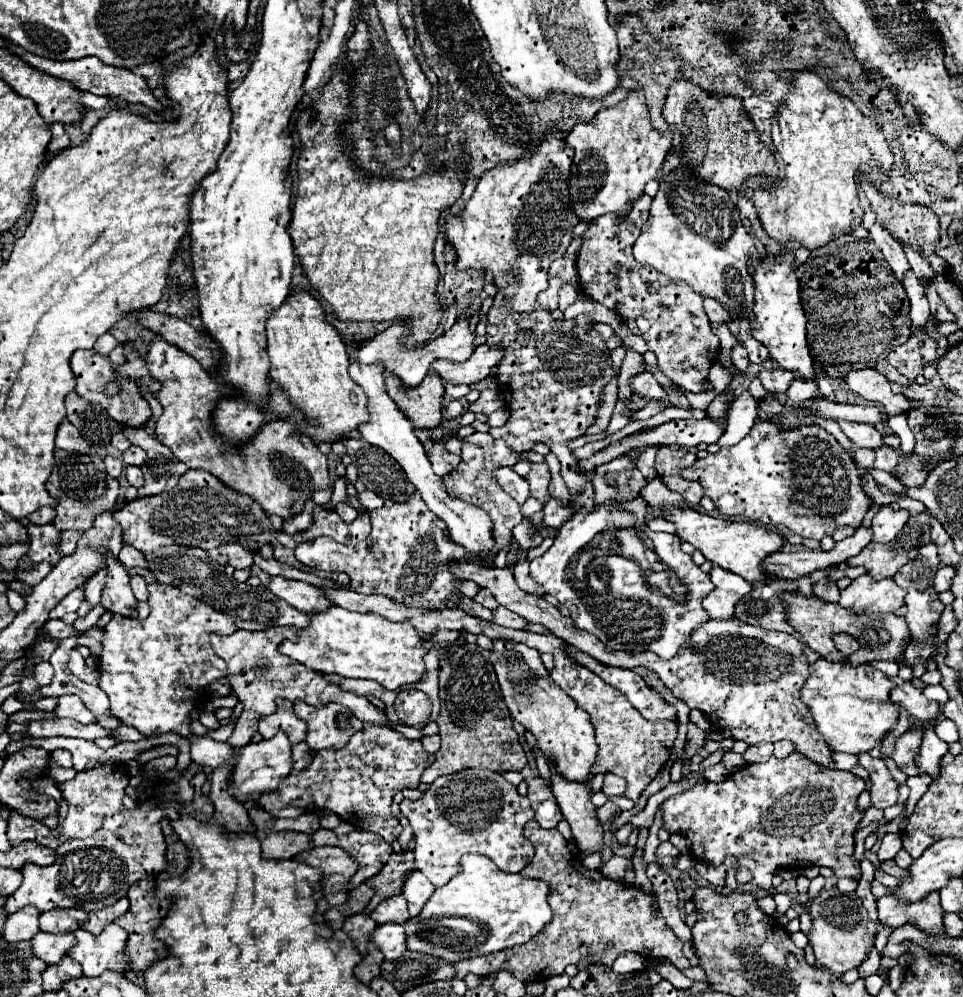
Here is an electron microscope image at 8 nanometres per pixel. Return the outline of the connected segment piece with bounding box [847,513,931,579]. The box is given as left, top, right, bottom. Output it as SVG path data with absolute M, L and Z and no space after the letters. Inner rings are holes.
M929 513L911 515L903 531L891 543L869 543L857 557L847 559L851 567L865 567L867 575L873 579L893 577L903 563L911 561L919 547L929 541L927 521L931 519Z

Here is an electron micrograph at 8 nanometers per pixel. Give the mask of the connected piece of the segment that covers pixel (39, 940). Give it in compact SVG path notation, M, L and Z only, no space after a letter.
M39 931L39 933L31 939L31 945L33 945L35 955L39 955L39 959L43 959L43 961L47 961L47 963L51 963L51 965L59 963L75 943L77 943L77 939L75 939L73 933L51 935L51 933Z

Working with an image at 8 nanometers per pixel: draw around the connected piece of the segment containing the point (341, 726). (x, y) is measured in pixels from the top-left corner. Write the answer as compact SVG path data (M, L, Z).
M297 699L295 713L299 715L299 719L307 723L305 741L313 751L331 749L331 747L339 749L351 739L355 731L363 727L363 723L355 719L355 715L347 711L347 707L339 707L335 703L327 707L313 707Z

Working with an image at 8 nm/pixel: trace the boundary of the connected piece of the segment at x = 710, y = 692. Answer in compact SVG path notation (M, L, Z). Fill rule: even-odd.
M457 561L451 565L451 573L457 579L475 581L479 587L489 589L499 605L525 617L529 623L545 625L553 635L595 657L599 663L621 669L635 669L639 665L653 669L677 699L685 701L691 709L701 709L713 729L731 731L733 739L741 739L749 745L789 739L795 743L797 751L809 757L813 763L835 769L831 761L831 749L827 747L823 735L817 731L815 721L799 695L809 675L809 661L803 653L803 643L797 637L781 631L753 627L739 619L719 619L699 625L681 645L679 653L667 661L647 651L607 651L607 645L603 641L595 639L595 635L587 631L577 629L569 617L563 617L557 611L557 607L537 595L521 591L509 567L497 569L469 561Z

